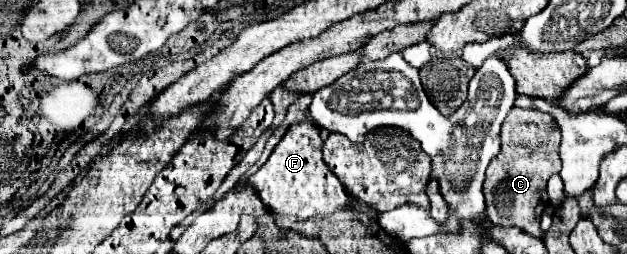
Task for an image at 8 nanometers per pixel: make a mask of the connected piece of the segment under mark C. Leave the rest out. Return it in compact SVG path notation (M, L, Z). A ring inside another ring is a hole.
M510 109L502 123L502 149L490 161L484 179L486 215L492 225L518 227L534 237L542 237L540 217L548 205L546 183L562 167L558 145L560 129L552 129L552 115L538 109Z

